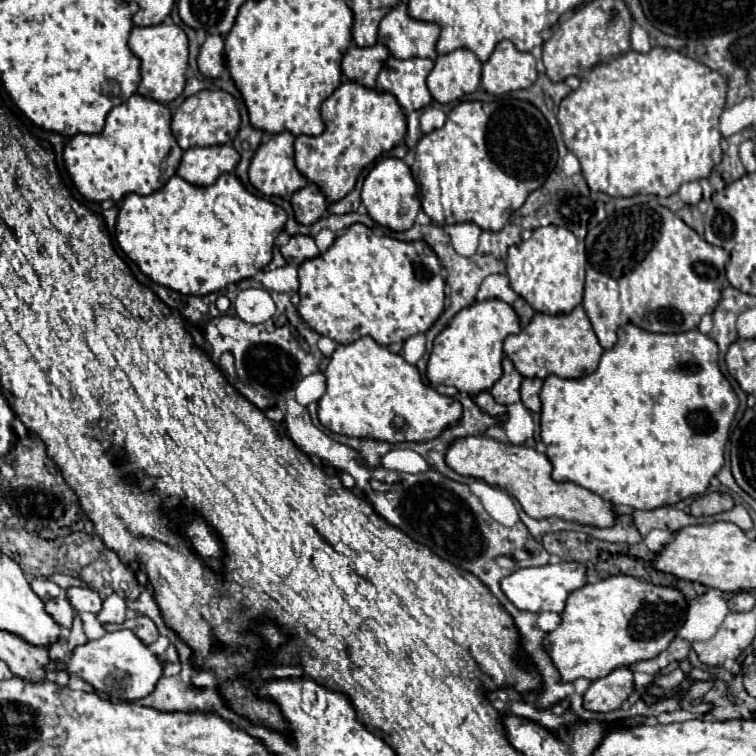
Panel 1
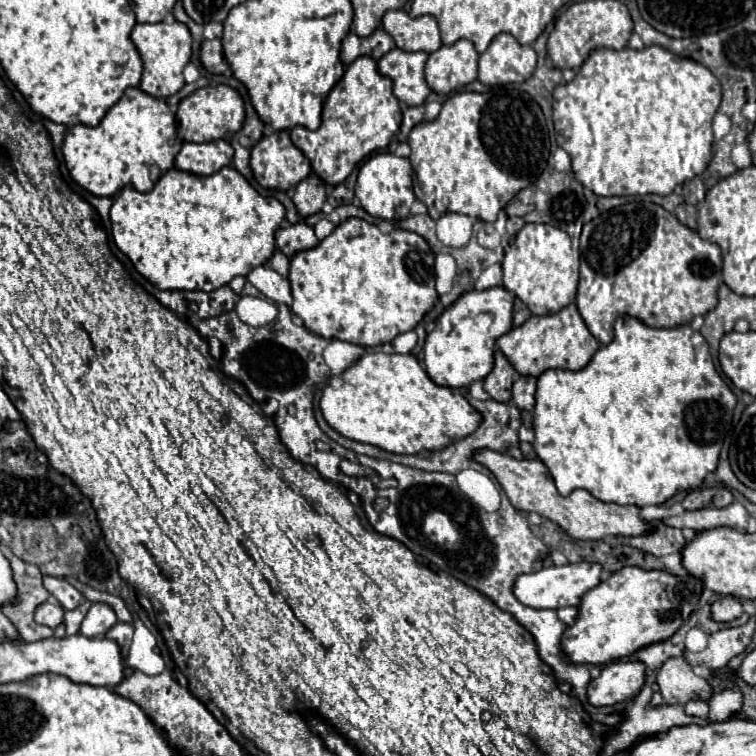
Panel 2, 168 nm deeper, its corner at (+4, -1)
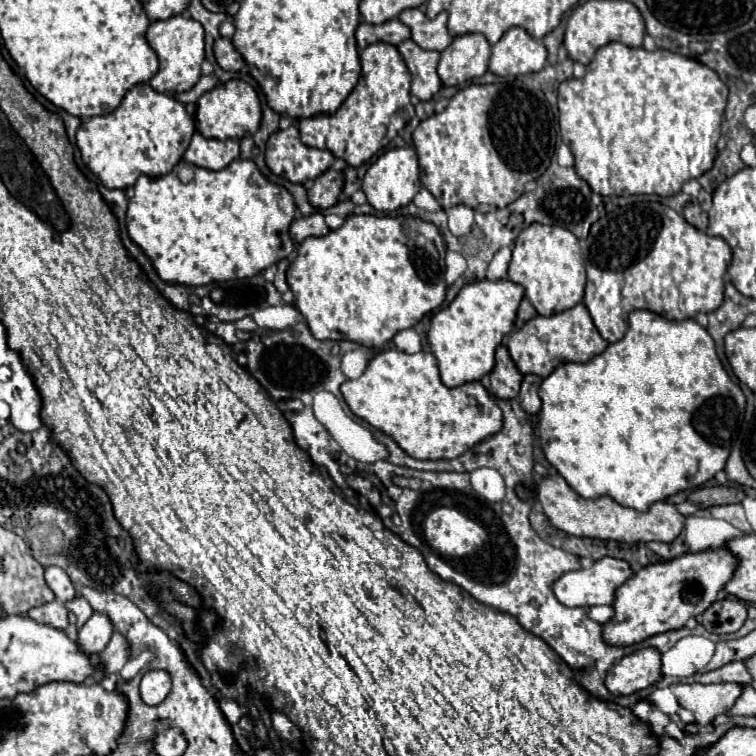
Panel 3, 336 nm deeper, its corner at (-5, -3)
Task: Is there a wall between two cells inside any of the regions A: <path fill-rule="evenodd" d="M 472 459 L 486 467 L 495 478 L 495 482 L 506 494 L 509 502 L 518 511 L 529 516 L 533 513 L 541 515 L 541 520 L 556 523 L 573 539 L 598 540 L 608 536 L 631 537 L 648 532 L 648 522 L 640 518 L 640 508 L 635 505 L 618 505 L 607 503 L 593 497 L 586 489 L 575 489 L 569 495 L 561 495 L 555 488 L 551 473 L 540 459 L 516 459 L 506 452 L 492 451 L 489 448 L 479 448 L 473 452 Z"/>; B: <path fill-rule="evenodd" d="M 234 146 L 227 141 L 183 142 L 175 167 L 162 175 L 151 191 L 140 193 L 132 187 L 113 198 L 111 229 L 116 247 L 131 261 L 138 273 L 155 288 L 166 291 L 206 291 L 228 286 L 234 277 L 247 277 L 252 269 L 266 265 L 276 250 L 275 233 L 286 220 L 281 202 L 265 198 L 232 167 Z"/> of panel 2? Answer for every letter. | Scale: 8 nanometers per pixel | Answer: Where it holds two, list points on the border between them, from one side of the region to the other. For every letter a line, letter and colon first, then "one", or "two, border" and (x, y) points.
A: one
B: two, border (231, 165), (223, 166), (206, 176), (199, 176), (174, 167)

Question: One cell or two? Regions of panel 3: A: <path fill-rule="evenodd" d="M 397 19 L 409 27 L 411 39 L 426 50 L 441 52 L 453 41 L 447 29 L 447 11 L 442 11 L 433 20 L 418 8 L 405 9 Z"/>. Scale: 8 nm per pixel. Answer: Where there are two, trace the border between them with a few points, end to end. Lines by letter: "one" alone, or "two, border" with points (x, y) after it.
A: one

